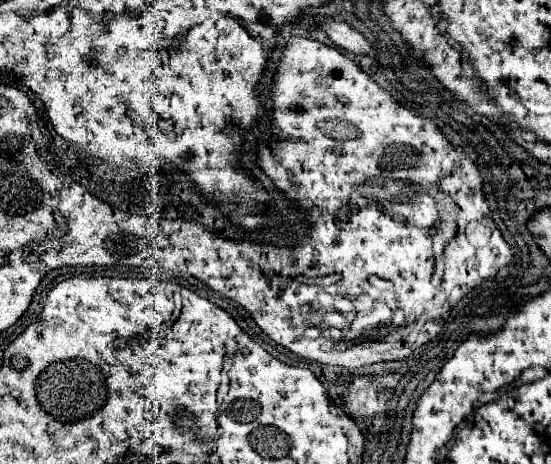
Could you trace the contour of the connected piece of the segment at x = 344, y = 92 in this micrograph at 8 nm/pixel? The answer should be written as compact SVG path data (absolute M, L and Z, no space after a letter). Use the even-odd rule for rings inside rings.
M292 37L290 43L284 49L284 55L282 55L278 71L276 71L274 91L272 91L272 107L274 107L276 135L272 139L272 147L260 149L260 165L262 165L264 173L274 181L274 185L280 191L284 191L290 199L296 199L298 205L304 211L310 213L310 221L314 225L312 233L302 239L302 245L296 245L292 249L276 249L276 247L264 247L264 245L252 245L252 243L234 243L234 241L218 239L210 231L206 231L202 225L196 225L192 221L182 221L182 273L192 275L192 277L200 279L204 285L208 285L210 289L234 299L248 311L252 319L256 321L256 325L260 329L264 329L264 333L270 339L274 339L276 343L280 343L288 351L296 353L298 357L310 359L310 361L330 363L330 365L348 367L348 369L356 369L356 367L364 367L364 365L372 365L372 363L380 363L380 361L406 359L414 349L436 339L436 335L440 333L442 325L446 323L452 307L456 307L458 301L464 295L470 293L470 289L474 289L482 281L494 279L496 273L502 267L514 263L514 249L506 243L506 239L502 237L500 229L496 227L496 223L492 219L492 211L490 211L490 205L488 205L488 199L486 199L486 193L484 193L484 185L482 185L482 169L472 159L468 159L468 155L462 151L462 147L452 145L448 141L448 137L434 125L434 121L418 115L414 107L398 103L386 89L382 89L374 79L370 79L352 59L342 55L338 49L328 47L320 41ZM446 201L452 201L452 205L454 205L454 211L456 211L458 223L460 223L460 231L458 231L458 237L446 249L446 269L444 269L442 283L432 285L432 275L434 275L432 245L434 245L434 239L432 239L430 231L434 231L436 223L440 223L440 207ZM470 221L478 221L482 225L490 225L490 221L492 221L492 229L488 231L488 237L484 239L482 245L474 245L466 239L464 227ZM332 273L336 273L338 281L334 285L324 285L320 279L324 279L326 275L332 275Z

